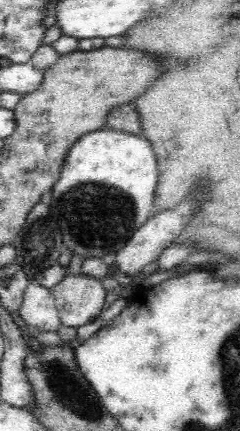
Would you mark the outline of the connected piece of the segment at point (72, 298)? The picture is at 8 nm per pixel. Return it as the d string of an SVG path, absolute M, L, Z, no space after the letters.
M75 273L65 276L51 292L61 324L74 329L100 315L107 295L101 280Z

